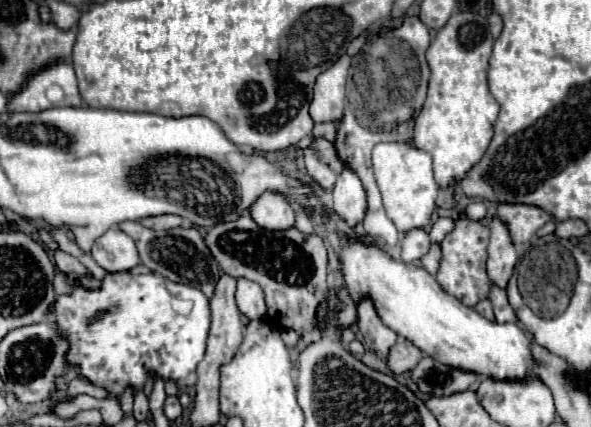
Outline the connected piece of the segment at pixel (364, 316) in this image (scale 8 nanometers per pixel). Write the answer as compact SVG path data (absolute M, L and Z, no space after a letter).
M363 298L363 300L359 302L359 306L357 306L357 312L359 312L357 326L359 326L359 330L361 330L363 336L365 336L365 344L367 344L371 350L375 350L379 356L385 358L387 352L389 352L389 348L395 344L397 334L383 324L383 320L379 318L379 314L377 314L377 310L375 310L373 300Z

